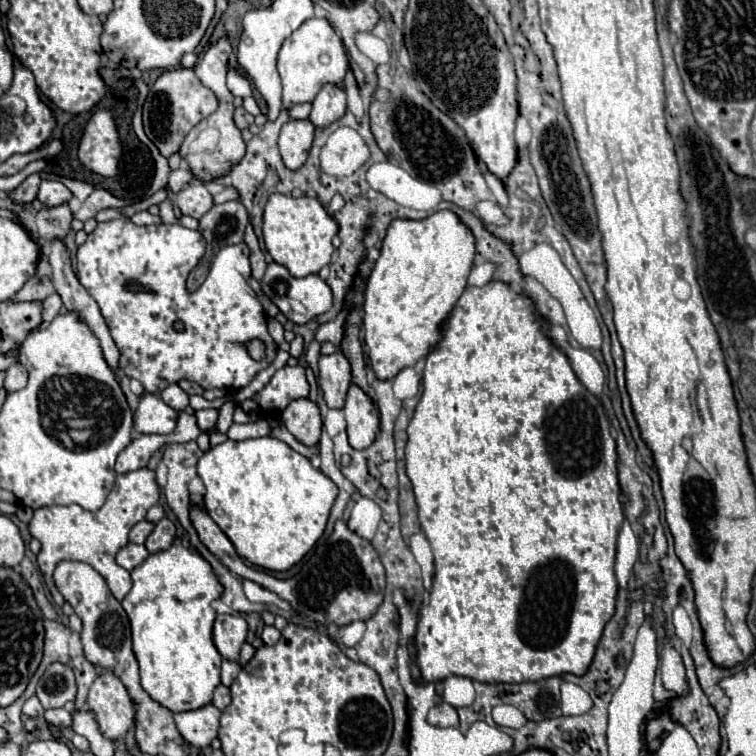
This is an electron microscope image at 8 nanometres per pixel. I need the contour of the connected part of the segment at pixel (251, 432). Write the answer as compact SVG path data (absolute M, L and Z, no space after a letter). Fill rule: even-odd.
M257 420L257 422L247 422L247 424L231 424L227 436L231 440L249 440L249 438L259 438L259 436L269 436L271 426L267 420Z

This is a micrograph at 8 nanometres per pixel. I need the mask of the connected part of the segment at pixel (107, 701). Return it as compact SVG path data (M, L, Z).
M111 670L97 676L93 682L89 688L87 706L95 712L101 732L111 740L123 738L135 724L135 708L127 688Z

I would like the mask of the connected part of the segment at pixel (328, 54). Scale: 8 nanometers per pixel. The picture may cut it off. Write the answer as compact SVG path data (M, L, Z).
M311 18L303 22L281 46L279 58L277 58L277 70L283 82L283 108L291 110L295 104L313 102L321 86L335 84L343 88L345 74L351 68L349 54L345 50L345 44L341 36L335 32L335 28L321 18Z

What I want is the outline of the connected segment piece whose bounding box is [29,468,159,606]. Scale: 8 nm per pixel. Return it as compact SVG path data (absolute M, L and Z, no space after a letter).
M143 468L143 470L119 474L115 478L113 490L109 492L105 504L97 512L87 512L77 504L45 506L45 508L35 510L33 520L29 522L29 532L33 538L41 542L37 564L39 564L39 570L43 572L45 584L57 606L63 606L65 600L53 582L53 570L63 560L77 560L77 562L89 564L105 578L111 594L117 600L123 600L127 596L133 584L131 574L115 562L115 556L123 546L127 546L129 530L145 518L147 510L155 506L157 500L159 500L159 486L155 482L155 472L149 468Z

